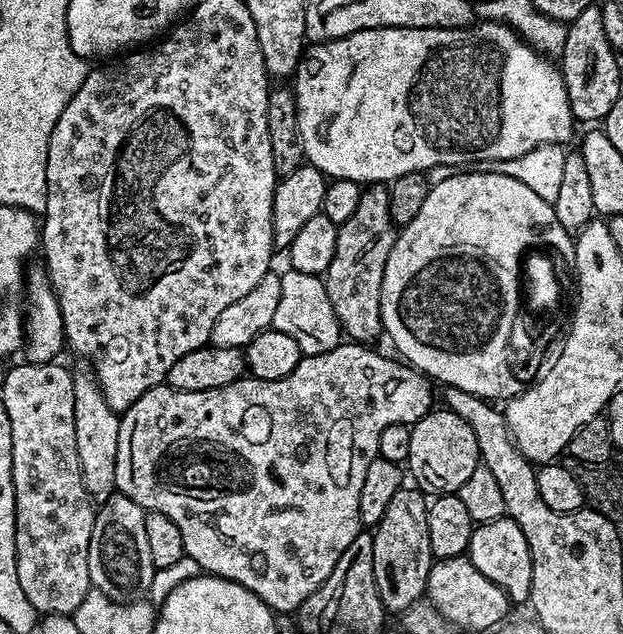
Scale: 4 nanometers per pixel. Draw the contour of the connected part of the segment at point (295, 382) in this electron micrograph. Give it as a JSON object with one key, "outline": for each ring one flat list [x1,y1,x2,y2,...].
{"outline":[[342,341,327,353,304,356,299,365,287,373,287,377,279,377,275,381,242,377,231,385,202,391,180,391,168,385,153,387,121,415,119,457,115,457,117,491,131,497,131,501,135,501,135,505,142,507,146,513,154,511,163,513,163,517,171,517,183,537,186,556,194,559,202,572,243,585,275,613,296,612,303,601,307,601,307,597,315,593,323,581,327,581,331,569,335,569,335,561,343,557,343,549,347,549,347,545,351,545,351,541,355,541,357,534,363,530,359,517,359,493,363,489,367,465,378,458,379,433,383,433,387,425,417,423,435,407,434,384,428,375,410,367,400,358,388,359,373,350,377,349,364,343]]}

